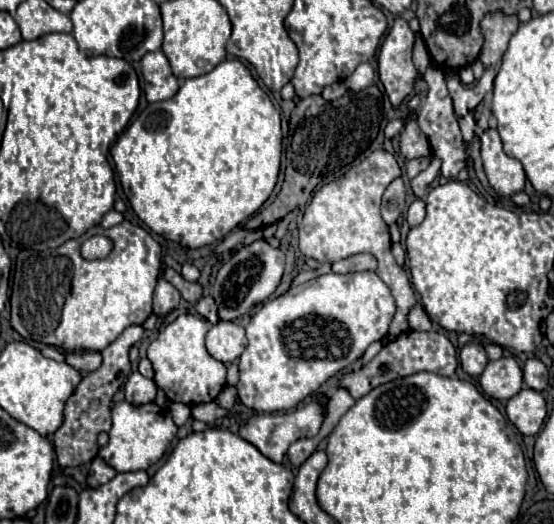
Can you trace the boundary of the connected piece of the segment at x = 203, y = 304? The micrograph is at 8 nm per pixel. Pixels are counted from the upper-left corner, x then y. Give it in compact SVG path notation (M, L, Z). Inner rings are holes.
M209 295L207 297L201 297L197 301L197 311L199 311L201 317L205 317L211 323L217 323L219 321L219 317L217 317L217 305L215 305L213 297L209 297Z

